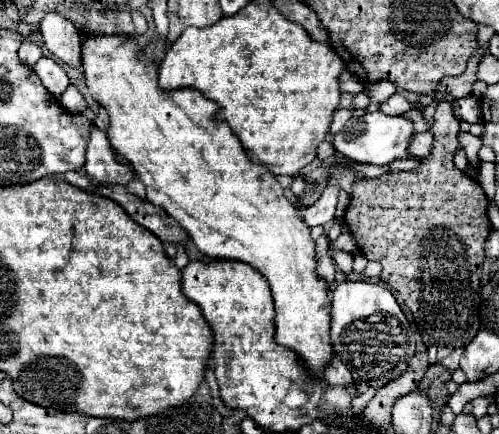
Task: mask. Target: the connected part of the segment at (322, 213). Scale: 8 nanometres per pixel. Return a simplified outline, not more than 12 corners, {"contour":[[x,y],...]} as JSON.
{"contour":[[329,184],[313,208],[303,210],[307,226],[335,216],[339,188]]}

